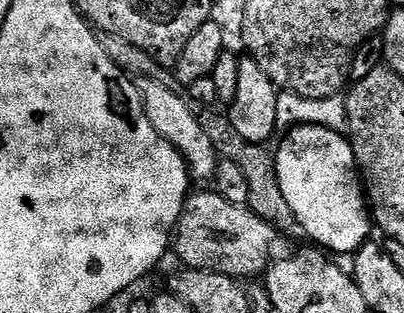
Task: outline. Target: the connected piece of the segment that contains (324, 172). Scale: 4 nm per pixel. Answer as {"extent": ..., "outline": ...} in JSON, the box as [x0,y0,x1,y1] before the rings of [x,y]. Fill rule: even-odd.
{"extent":[274,125,374,254],"outline":[[[297,125],[295,128],[289,128],[283,135],[284,142],[281,143],[280,150],[276,149],[274,153],[277,179],[281,184],[282,194],[290,203],[295,224],[299,228],[304,228],[305,235],[312,240],[309,242],[315,243],[329,254],[355,254],[356,250],[373,236],[374,222],[360,170],[356,167],[356,156],[351,141],[343,132],[336,132],[320,125]]]}

